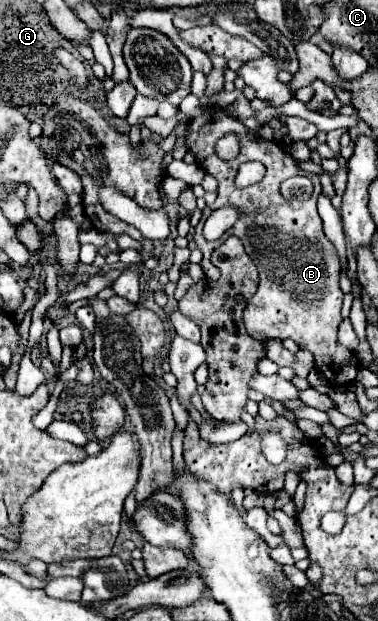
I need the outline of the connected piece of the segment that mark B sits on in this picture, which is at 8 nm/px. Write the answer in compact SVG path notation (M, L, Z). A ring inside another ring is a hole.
M206 107L204 117L192 119L188 125L186 135L186 147L194 153L196 161L204 167L206 173L214 175L218 179L218 199L214 203L214 209L220 209L224 205L238 205L242 209L242 217L236 221L236 225L226 231L226 235L218 241L206 241L202 235L204 221L208 217L202 217L196 225L194 241L198 249L204 253L202 269L204 275L210 281L216 281L220 277L220 271L210 263L210 253L230 235L238 237L244 243L244 249L248 257L258 267L260 273L260 287L258 293L250 299L248 309L244 311L244 325L248 333L254 339L264 337L278 337L278 339L294 339L300 349L306 349L316 359L316 369L328 379L332 387L344 387L354 383L360 361L354 355L354 351L340 347L336 341L338 325L342 321L340 309L344 293L340 289L340 257L336 253L336 247L326 239L322 231L322 219L316 209L316 199L322 191L318 175L312 175L314 183L314 195L308 201L286 201L280 195L280 183L288 177L306 175L302 169L298 169L290 155L284 153L284 149L278 143L262 141L262 139L250 139L248 129L238 121L226 115L224 109L218 107ZM228 133L236 133L240 137L240 153L232 161L222 161L216 155L216 141ZM244 161L260 161L266 167L266 175L260 183L238 189L234 185L234 177L238 173L238 165Z

